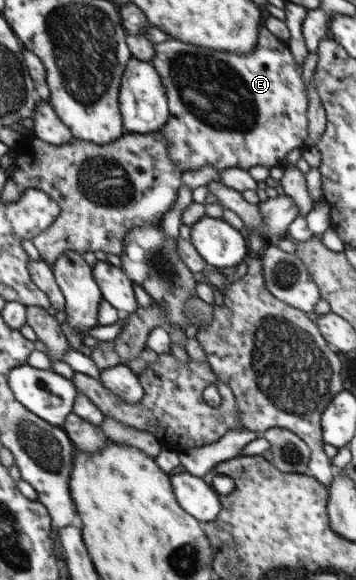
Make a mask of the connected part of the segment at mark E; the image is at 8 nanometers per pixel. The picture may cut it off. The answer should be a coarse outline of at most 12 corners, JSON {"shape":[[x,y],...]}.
{"shape":[[264,25],[245,57],[154,44],[183,172],[283,165],[308,95]]}

